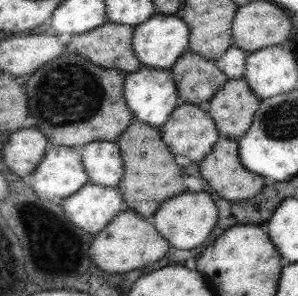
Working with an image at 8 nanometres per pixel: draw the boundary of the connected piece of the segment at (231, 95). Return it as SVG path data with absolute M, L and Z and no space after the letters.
M243 78L226 80L204 106L217 133L229 140L241 138L252 123L259 99Z

